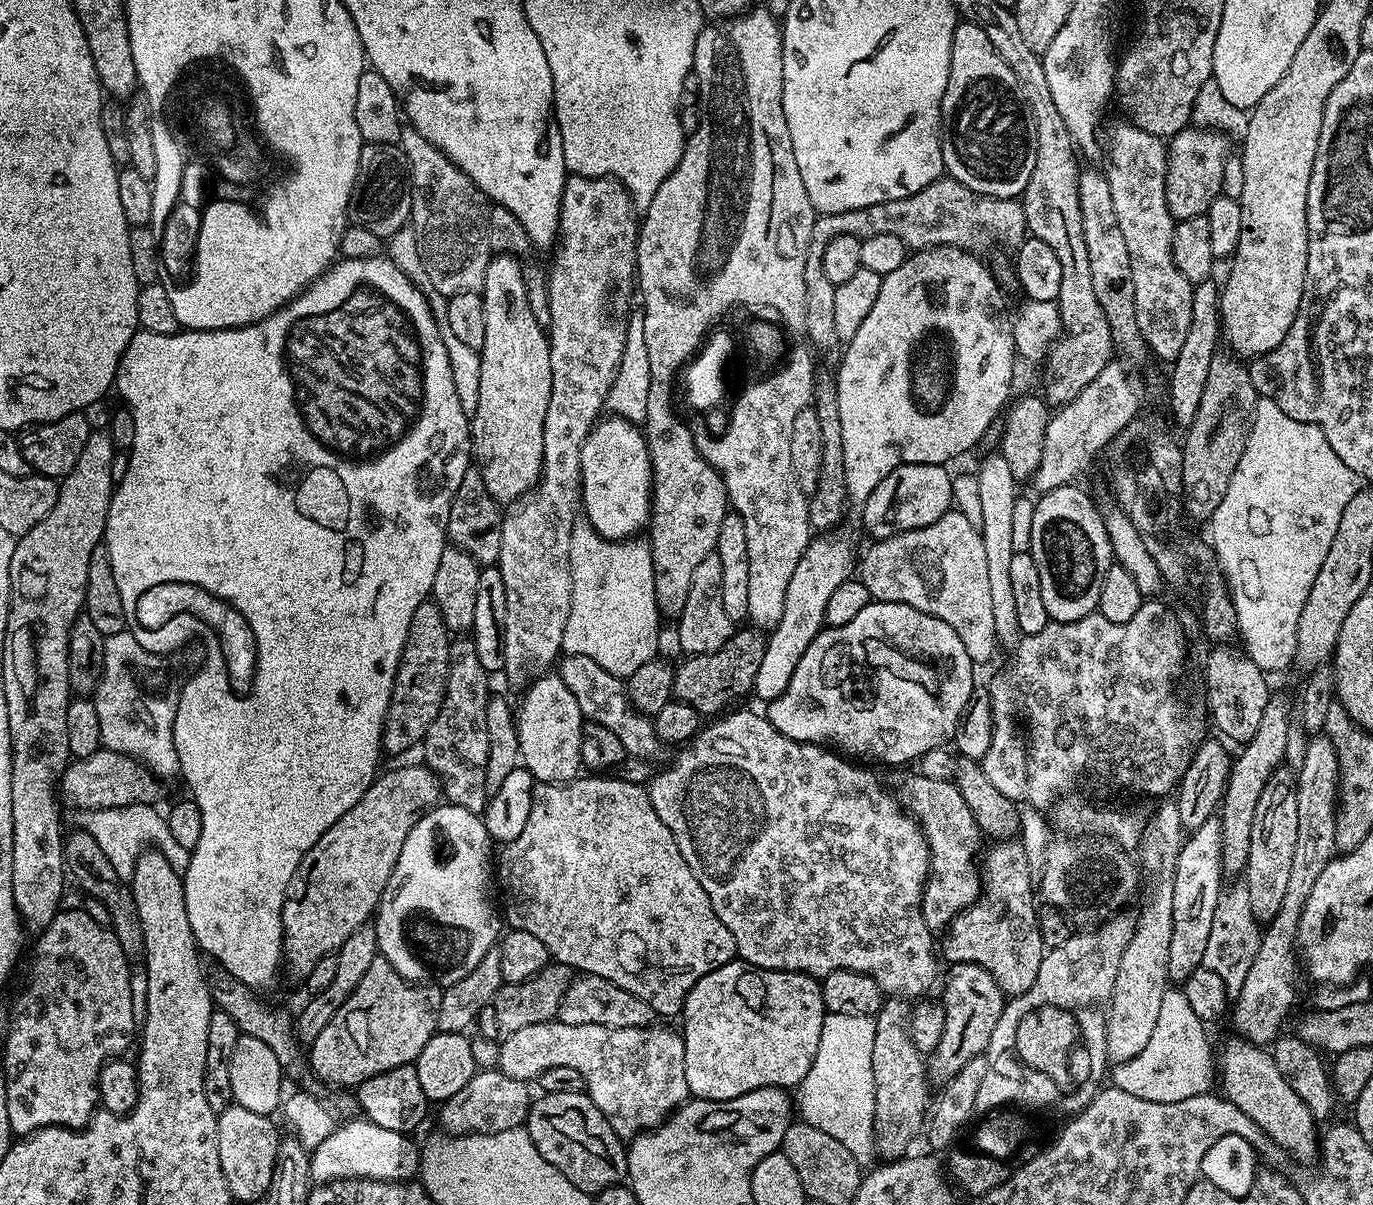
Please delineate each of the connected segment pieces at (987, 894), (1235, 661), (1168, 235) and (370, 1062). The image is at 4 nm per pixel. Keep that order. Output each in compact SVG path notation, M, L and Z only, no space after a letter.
M996 842L988 853L985 851L982 856L982 883L980 885L980 897L977 898L971 906L963 908L952 920L946 929L944 940L944 952L942 948L942 956L948 959L949 965L954 964L977 964L982 966L982 970L986 970L994 978L994 982L998 982L998 986L1004 991L1005 997L1021 996L1026 990L1030 990L1030 986L1034 986L1034 978L1038 978L1038 966L1042 966L1042 958L1046 951L1044 939L1040 933L1040 917L1038 915L1038 907L1036 908L1036 896L1032 893L1032 876L1033 869L1028 867L1028 855L1023 846L1018 842Z
M1232 646L1213 647L1216 649L1214 649L1213 652L1209 654L1208 661L1206 661L1204 664L1204 696L1206 699L1208 699L1209 713L1207 712L1207 715L1210 717L1210 720L1210 715L1212 715L1212 720L1214 723L1216 723L1217 730L1221 732L1217 733L1219 733L1219 735L1223 737L1225 741L1231 742L1231 740L1237 740L1237 745L1243 746L1248 743L1248 740L1250 738L1254 738L1254 734L1258 734L1258 726L1260 725L1260 723L1262 723L1262 714L1266 710L1266 702L1268 701L1268 697L1270 695L1270 689L1268 689L1269 677L1258 666L1254 666L1254 662L1243 651L1237 650L1237 652L1235 652L1234 649L1228 647Z
M1123 122L1112 132L1112 137L1108 140L1108 168L1106 167L1106 175L1110 182L1110 194L1114 194L1114 214L1118 214L1118 226L1122 230L1122 238L1126 238L1126 254L1130 254L1130 270L1134 278L1134 310L1138 318L1138 330L1142 334L1147 351L1152 352L1158 359L1164 362L1170 362L1174 358L1178 358L1178 354L1182 351L1186 334L1190 330L1190 322L1192 321L1192 290L1193 284L1188 278L1180 273L1178 266L1172 257L1172 239L1174 238L1174 230L1177 221L1172 219L1170 210L1166 206L1166 166L1168 165L1168 149L1165 141L1161 137L1154 134L1146 134L1146 130L1136 128L1131 122Z
M382 958L370 962L370 970L354 986L354 994L342 1002L338 1014L330 1018L326 1025L326 1030L314 1038L310 1045L310 1068L316 1071L316 1076L320 1080L325 1080L328 1084L337 1084L340 1088L355 1089L366 1078L374 1078L374 1074L382 1074L386 1070L394 1070L398 1066L406 1066L413 1063L422 1054L422 1046L430 1042L430 1038L435 1036L438 1029L436 1026L436 1008L428 1001L428 996L423 987L404 980L396 973L394 966Z

